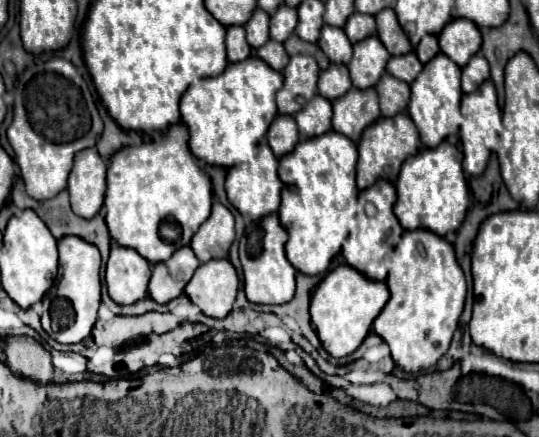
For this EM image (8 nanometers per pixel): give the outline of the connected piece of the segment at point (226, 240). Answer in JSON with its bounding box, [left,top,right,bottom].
[190,201,234,263]

